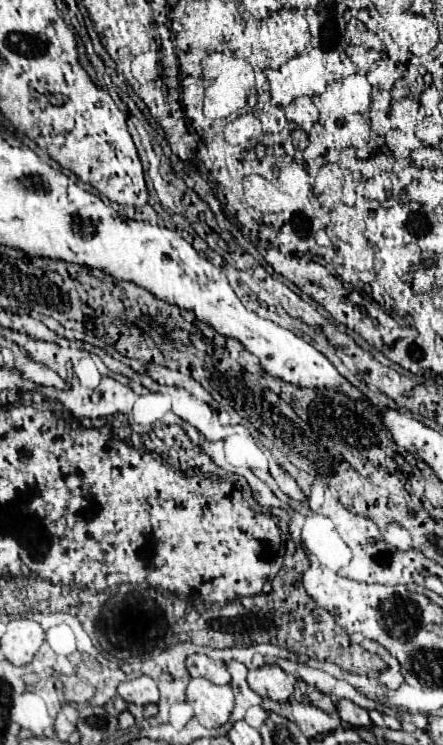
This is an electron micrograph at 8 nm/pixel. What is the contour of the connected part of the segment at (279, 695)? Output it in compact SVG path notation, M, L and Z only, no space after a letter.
M263 665L249 669L247 683L255 693L283 703L291 697L295 679L289 677L279 665Z

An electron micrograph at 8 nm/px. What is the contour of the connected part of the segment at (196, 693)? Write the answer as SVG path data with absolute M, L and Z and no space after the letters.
M203 677L189 681L187 701L193 707L197 721L207 729L227 723L235 705L235 697L229 685L215 685Z

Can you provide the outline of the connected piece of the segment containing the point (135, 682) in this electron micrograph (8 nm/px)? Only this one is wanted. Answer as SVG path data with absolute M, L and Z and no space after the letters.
M141 675L141 677L135 677L135 679L129 679L129 681L121 683L117 687L117 693L127 703L135 703L135 705L147 705L147 703L157 703L159 701L157 683L147 675Z

